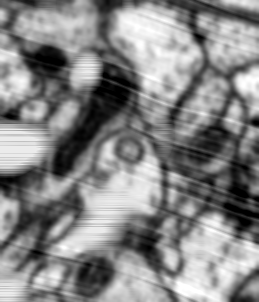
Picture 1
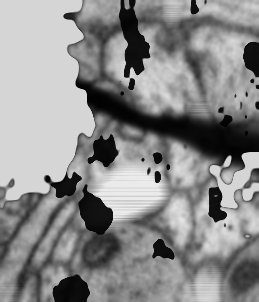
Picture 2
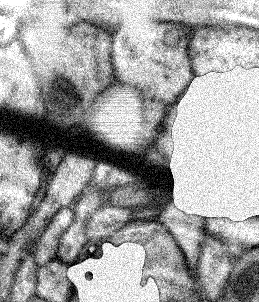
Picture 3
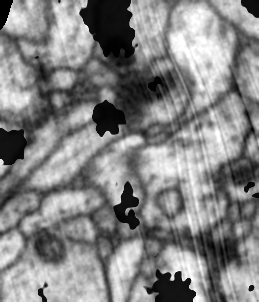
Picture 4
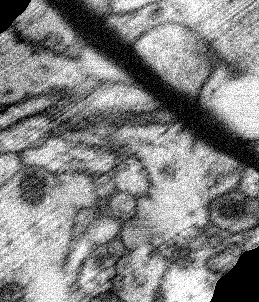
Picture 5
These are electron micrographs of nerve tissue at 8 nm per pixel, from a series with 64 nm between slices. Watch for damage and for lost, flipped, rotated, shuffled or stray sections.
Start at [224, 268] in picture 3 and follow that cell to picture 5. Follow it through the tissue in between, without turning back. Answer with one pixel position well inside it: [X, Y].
[95, 276]

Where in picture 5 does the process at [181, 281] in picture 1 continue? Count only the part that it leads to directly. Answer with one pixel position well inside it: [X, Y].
[138, 273]

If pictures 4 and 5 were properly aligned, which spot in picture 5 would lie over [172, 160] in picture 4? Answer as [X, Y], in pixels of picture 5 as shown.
[177, 157]

